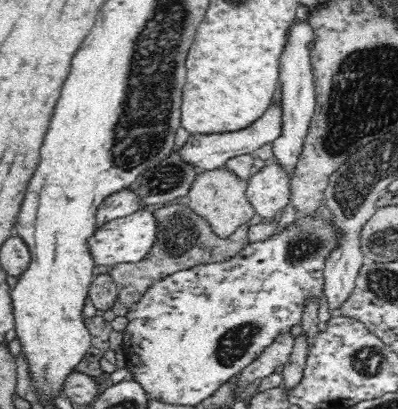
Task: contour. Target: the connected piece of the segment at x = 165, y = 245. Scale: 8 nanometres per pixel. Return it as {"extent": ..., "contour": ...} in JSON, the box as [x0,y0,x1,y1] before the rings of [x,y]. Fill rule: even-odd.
{"extent":[110,201,248,306],"contour":[[[171,201],[167,206],[162,206],[162,208],[156,208],[153,212],[154,219],[156,219],[156,241],[145,258],[137,263],[122,263],[114,265],[110,269],[111,277],[115,280],[115,283],[124,290],[124,306],[128,306],[132,302],[133,306],[136,306],[140,298],[145,294],[145,292],[150,288],[151,284],[156,281],[166,278],[168,275],[175,273],[179,270],[188,270],[194,268],[198,265],[205,265],[215,262],[224,262],[234,258],[244,247],[248,246],[248,224],[240,226],[229,238],[219,238],[210,223],[199,214],[194,213],[188,204],[181,202]]]}

